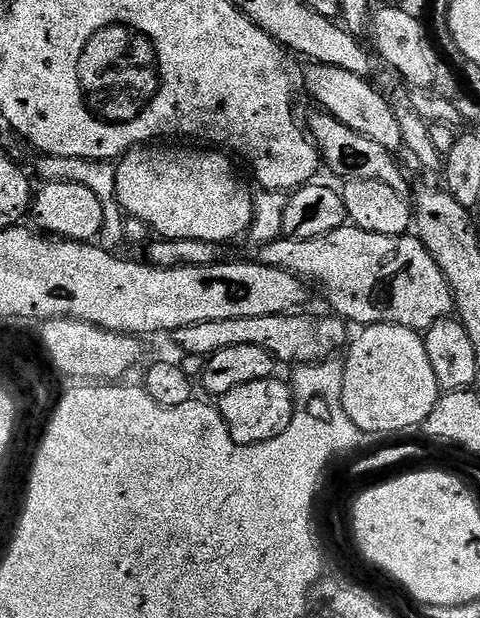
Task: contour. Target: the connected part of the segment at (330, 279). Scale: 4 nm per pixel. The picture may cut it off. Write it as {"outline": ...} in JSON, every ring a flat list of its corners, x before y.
{"outline":[[347,224,332,232,324,232,324,236,308,240,281,236,274,242,259,245,254,251,253,261,260,265,280,268,310,284,315,282,322,289,327,304,334,309,331,311,347,323,355,322,355,327,358,328,392,324,425,332,441,318,451,317,455,313,452,288,444,272,440,272,428,248,424,248,422,241,410,232,400,236,380,236,376,232,368,232,361,230,359,226]]}

